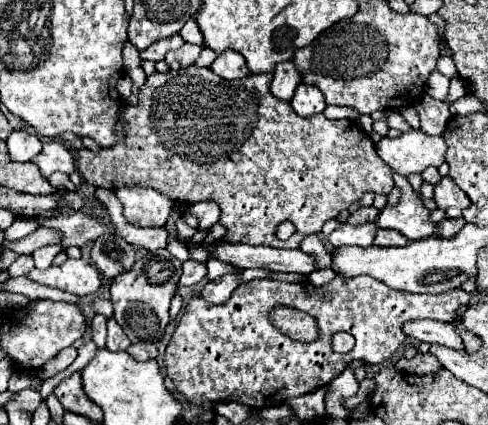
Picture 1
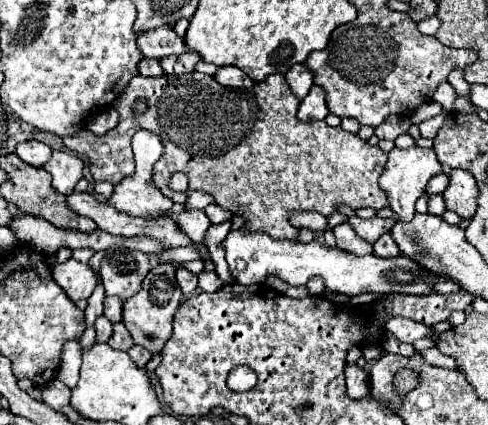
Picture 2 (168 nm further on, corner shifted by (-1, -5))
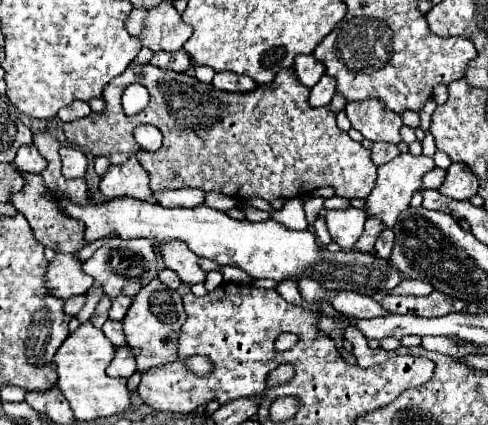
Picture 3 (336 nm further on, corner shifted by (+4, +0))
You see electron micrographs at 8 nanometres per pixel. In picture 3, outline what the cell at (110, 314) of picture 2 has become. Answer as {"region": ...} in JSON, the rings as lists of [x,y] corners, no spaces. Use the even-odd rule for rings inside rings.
{"region":[[[116,296],[116,298],[112,298],[110,318],[112,318],[112,320],[122,320],[124,314],[126,314],[126,310],[130,308],[130,302],[132,302],[130,296]]]}

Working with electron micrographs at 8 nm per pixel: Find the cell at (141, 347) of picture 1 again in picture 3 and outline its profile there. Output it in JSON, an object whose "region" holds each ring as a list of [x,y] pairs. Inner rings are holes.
{"region":[[[130,346],[116,348],[116,356],[114,356],[114,360],[112,360],[112,366],[108,368],[108,374],[110,374],[110,376],[130,378],[134,372],[136,372],[134,350],[130,350]]]}

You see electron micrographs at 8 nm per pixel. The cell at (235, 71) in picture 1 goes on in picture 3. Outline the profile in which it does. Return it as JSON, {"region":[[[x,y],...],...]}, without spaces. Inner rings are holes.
{"region":[[[230,70],[216,72],[212,84],[218,90],[226,90],[226,92],[248,92],[248,90],[256,88],[256,82],[250,76],[246,76],[246,74],[234,74]]]}

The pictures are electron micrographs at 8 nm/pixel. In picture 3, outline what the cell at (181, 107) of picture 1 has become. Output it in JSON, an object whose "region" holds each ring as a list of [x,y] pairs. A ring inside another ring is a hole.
{"region":[[[132,62],[120,76],[116,76],[106,88],[102,98],[106,100],[106,110],[102,114],[90,114],[86,118],[64,124],[66,140],[72,146],[88,146],[92,156],[104,156],[110,164],[126,162],[132,154],[140,156],[144,168],[150,174],[150,188],[154,192],[178,190],[178,188],[200,188],[204,192],[216,190],[236,200],[246,200],[258,196],[266,202],[274,202],[276,198],[306,198],[314,190],[332,186],[336,196],[342,198],[360,198],[370,196],[376,182],[376,164],[372,162],[372,150],[366,150],[360,142],[354,142],[348,132],[342,132],[336,126],[336,114],[324,108],[308,106],[308,88],[298,84],[292,70],[282,70],[270,84],[256,86],[252,92],[224,92],[214,88],[212,84],[200,82],[194,76],[184,72],[170,72],[156,68],[152,64],[136,64]],[[138,82],[148,88],[150,104],[136,116],[126,116],[122,112],[120,96],[126,86]],[[138,124],[152,124],[164,134],[164,142],[160,150],[148,154],[138,148],[134,142],[134,128]]]}

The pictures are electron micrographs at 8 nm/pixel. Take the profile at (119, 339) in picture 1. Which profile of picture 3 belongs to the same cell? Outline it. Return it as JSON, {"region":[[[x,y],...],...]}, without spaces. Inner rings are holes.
{"region":[[[108,320],[108,322],[102,326],[102,332],[106,334],[106,338],[108,338],[114,346],[126,346],[126,336],[124,336],[124,332],[122,332],[122,322]]]}

